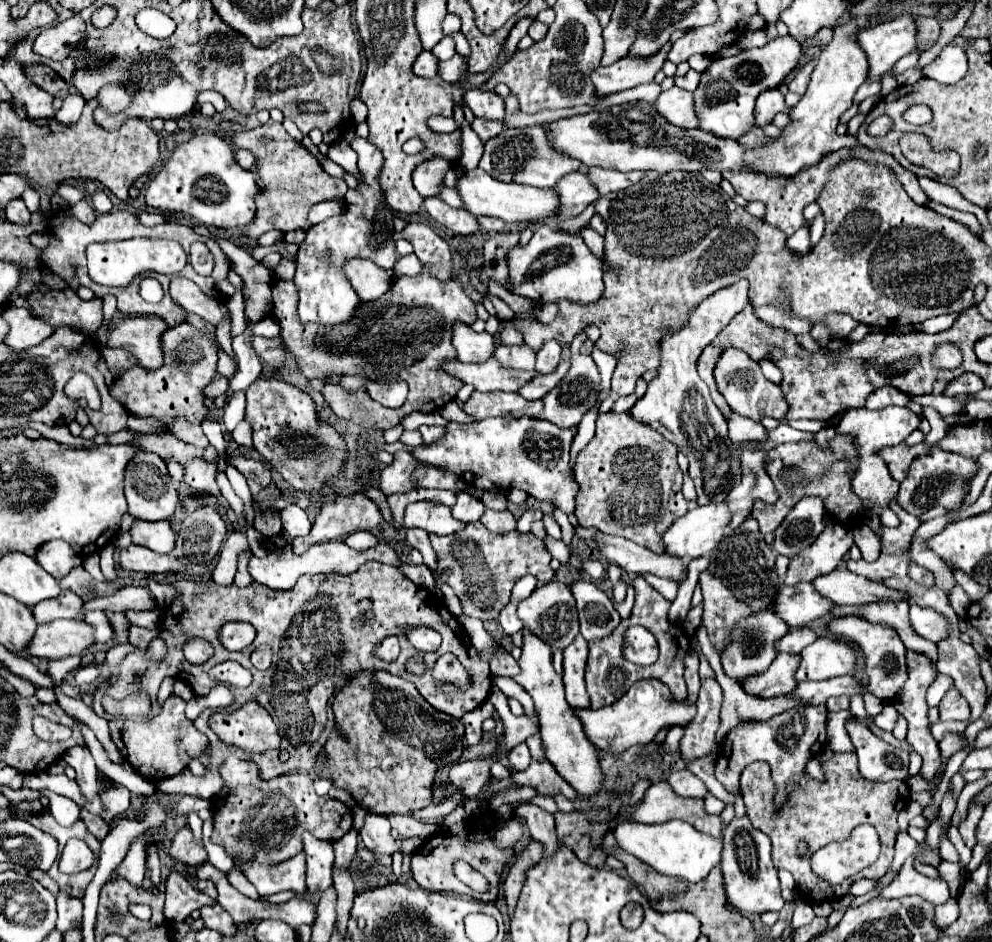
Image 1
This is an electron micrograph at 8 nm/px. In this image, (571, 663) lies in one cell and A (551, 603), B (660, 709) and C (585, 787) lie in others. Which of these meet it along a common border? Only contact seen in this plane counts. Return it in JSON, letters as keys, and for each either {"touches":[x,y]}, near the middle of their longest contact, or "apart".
{"A":{"touches":[571,641]},"B":{"touches":[580,706]},"C":{"touches":[564,691]}}

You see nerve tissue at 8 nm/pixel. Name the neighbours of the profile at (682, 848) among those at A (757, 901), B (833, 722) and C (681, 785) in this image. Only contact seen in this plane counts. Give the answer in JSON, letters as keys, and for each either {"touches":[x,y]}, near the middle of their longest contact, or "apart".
{"A":{"touches":[722,851]},"B":"apart","C":"apart"}

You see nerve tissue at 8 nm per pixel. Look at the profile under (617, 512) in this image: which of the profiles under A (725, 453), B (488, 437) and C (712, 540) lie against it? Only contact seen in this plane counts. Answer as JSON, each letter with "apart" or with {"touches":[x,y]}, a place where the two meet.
{"A":{"touches":[653,429]},"B":{"touches":[576,492]},"C":{"touches":[670,526]}}

